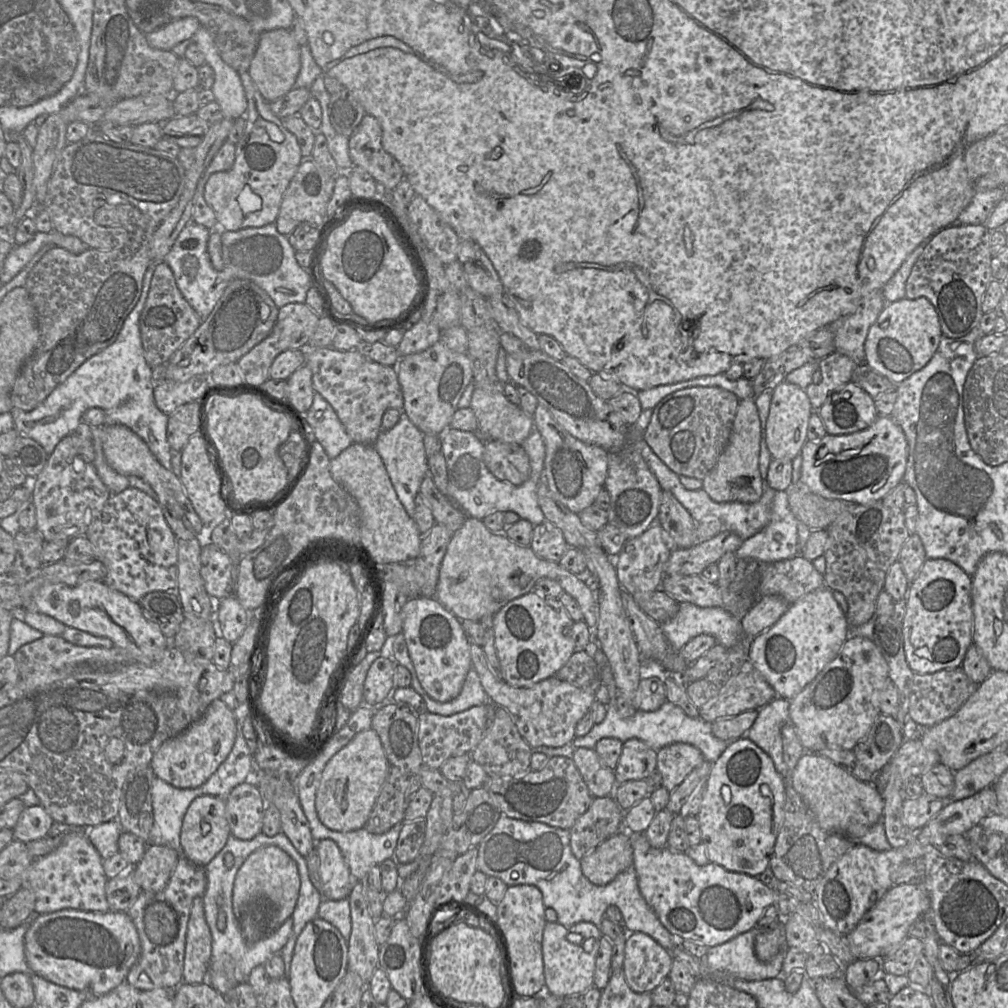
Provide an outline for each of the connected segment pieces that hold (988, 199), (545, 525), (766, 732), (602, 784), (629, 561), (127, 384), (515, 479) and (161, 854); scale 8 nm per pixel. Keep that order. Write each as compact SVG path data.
M1003 187L976 190L971 202L958 216L960 224L984 225L994 207L1004 195Z
M546 518L534 526L529 546L537 556L553 562L559 562L570 547L562 531Z
M775 697L759 708L756 720L745 735L771 757L786 783L790 782L790 773L783 758L781 729L790 723L789 702L788 699Z
M575 748L572 759L592 796L613 795L617 786L614 770L601 762L595 749Z
M657 517L641 535L628 539L616 557L611 557L614 559L620 586L631 595L644 594L661 588L665 564L673 549L667 544L667 534Z
M151 264L143 278L142 290L135 307L124 321L124 324L116 340L99 351L85 362L83 362L63 383L59 384L48 397L35 409L24 411L18 408L11 410L11 416L14 419L15 429L20 435L30 437L38 442L44 450L50 455L59 442L75 431L82 421L83 413L90 408L101 408L105 412L105 424L120 424L128 427L136 433L147 444L152 454L167 470L171 470L171 447L167 441L167 423L168 415L163 413L156 406L154 401L155 382L152 379L152 368L147 364L144 357L144 350L139 328L139 318L144 308L155 264Z
M486 440L483 461L499 480L521 485L530 477L529 456L521 444Z
M148 844L142 859L133 867L133 875L141 891L160 892L169 882L179 855L176 850Z

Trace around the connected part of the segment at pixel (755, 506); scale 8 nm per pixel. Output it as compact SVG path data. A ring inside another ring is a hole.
M643 438L639 441L639 446L643 459L657 478L662 490L671 492L696 523L706 521L709 517L717 517L723 523L724 530L734 532L743 540L735 552L737 560L767 565L800 555L798 519L789 507L785 490L775 491L765 485L760 500L755 503L715 502L703 488L687 490L681 484L679 476L659 459Z

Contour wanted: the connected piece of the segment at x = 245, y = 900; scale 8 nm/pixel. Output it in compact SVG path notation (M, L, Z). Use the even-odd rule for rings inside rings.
M278 846L261 847L248 856L236 873L232 892L234 914L238 918L255 900L266 900L273 907L270 917L270 932L274 932L289 917L292 917L300 887L301 880L296 862Z

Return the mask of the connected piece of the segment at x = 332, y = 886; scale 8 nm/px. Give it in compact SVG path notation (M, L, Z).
M322 839L316 841L315 850L320 860L319 873L324 900L348 898L355 880L338 845L332 839Z

